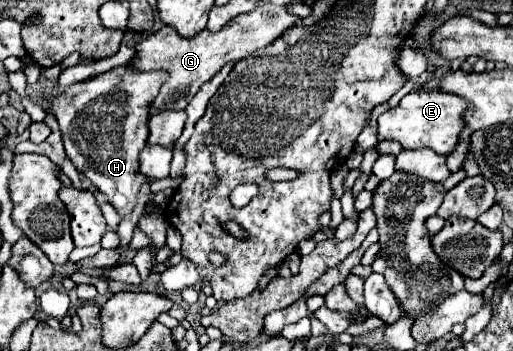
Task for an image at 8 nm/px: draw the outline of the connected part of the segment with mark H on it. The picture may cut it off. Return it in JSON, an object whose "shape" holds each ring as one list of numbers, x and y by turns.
{"shape":[[115,67,103,75,97,75,93,79,87,79,83,83,67,87,65,91,59,91,57,95,49,99,41,99,45,109,49,109,61,127,63,133,63,145,65,153,71,159,71,163,77,167,79,173,83,173,101,193,107,195,109,203,117,209,121,215,119,223,119,237,121,245,129,245,133,237,133,229,137,227,139,219,143,217,145,203,149,201,149,181,145,175,139,173,139,153,147,145,147,135,149,135,149,103,155,99,159,93,159,87,165,83,167,73,165,71,133,71,129,67]]}

